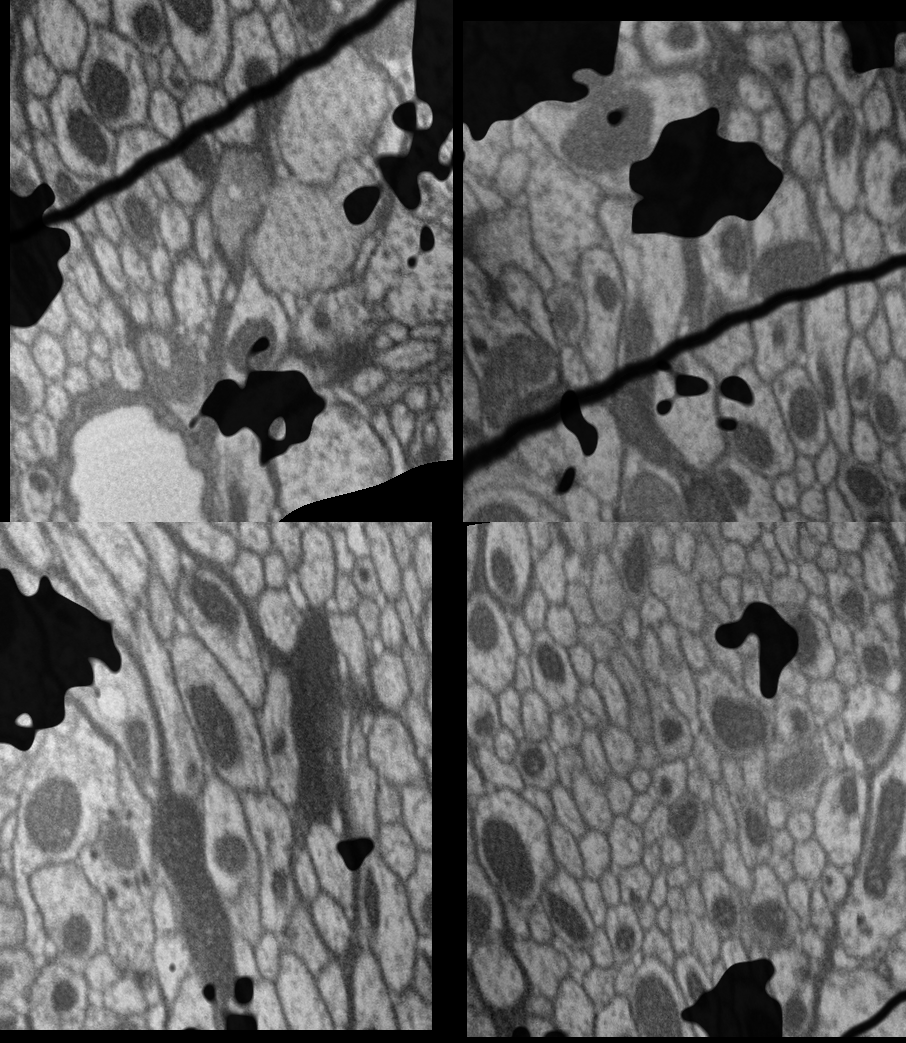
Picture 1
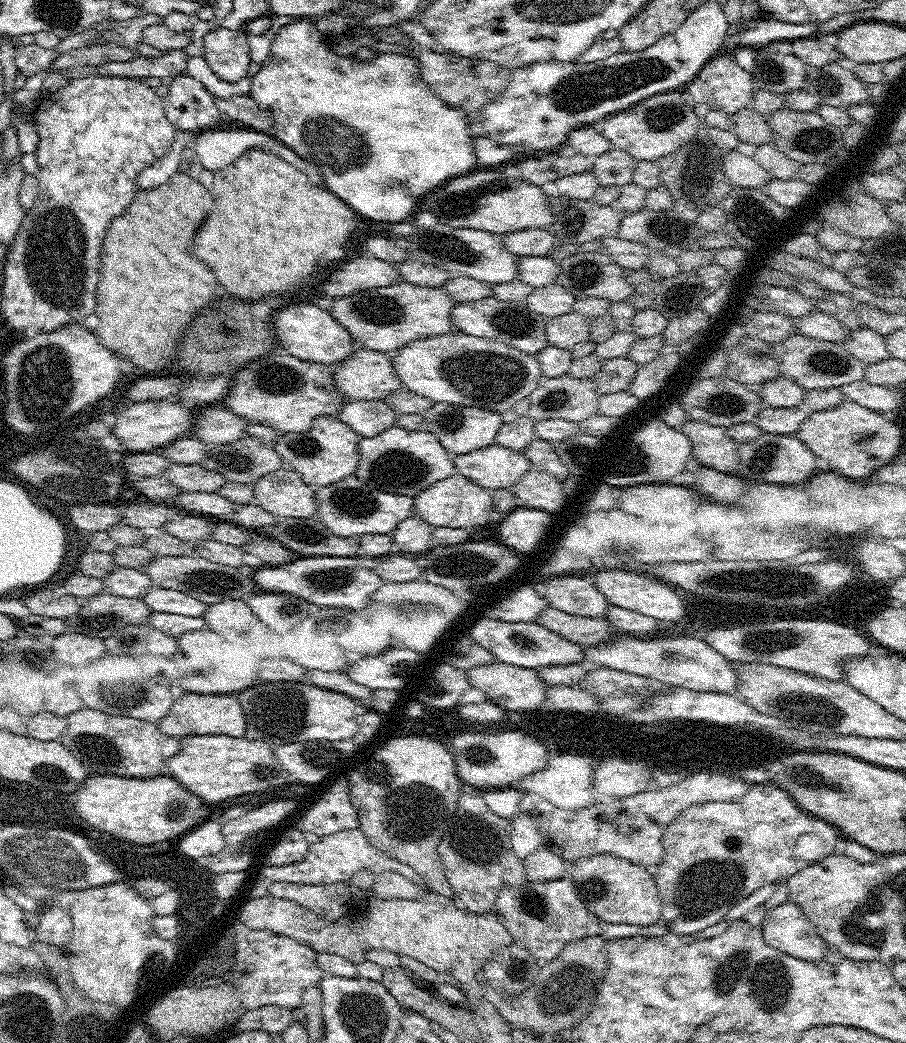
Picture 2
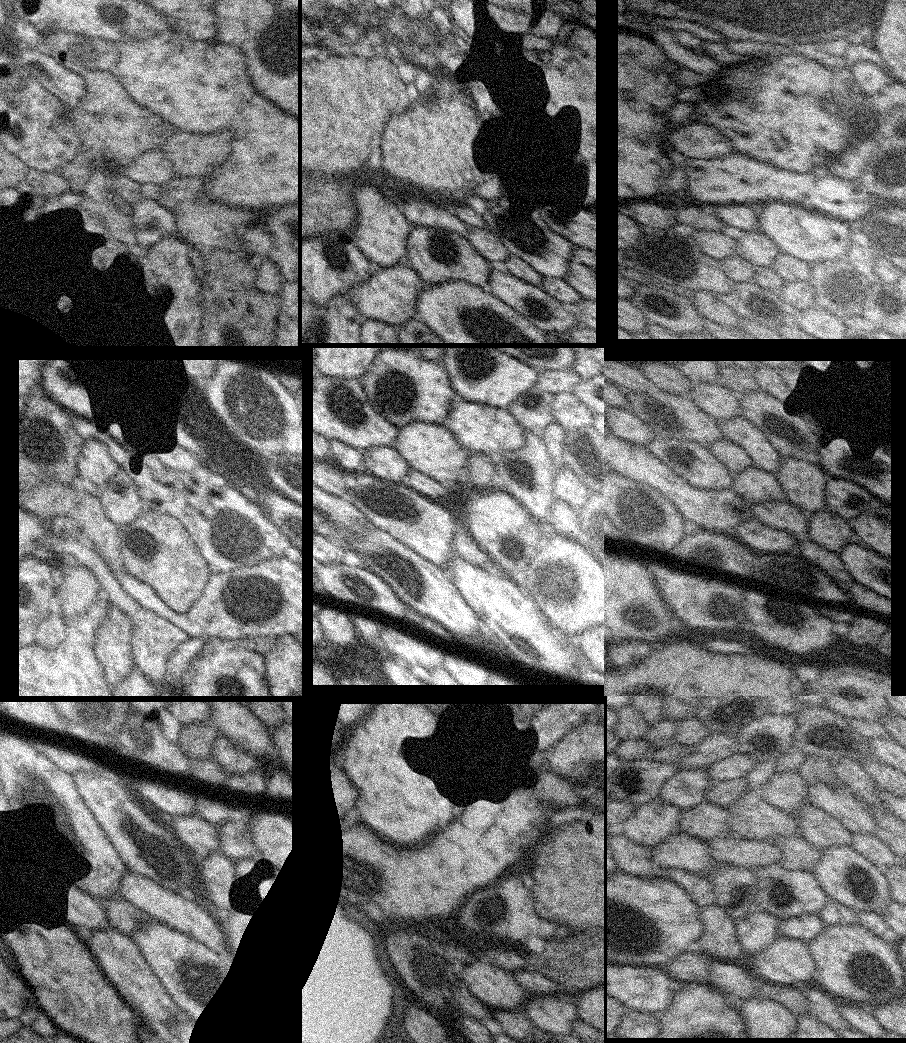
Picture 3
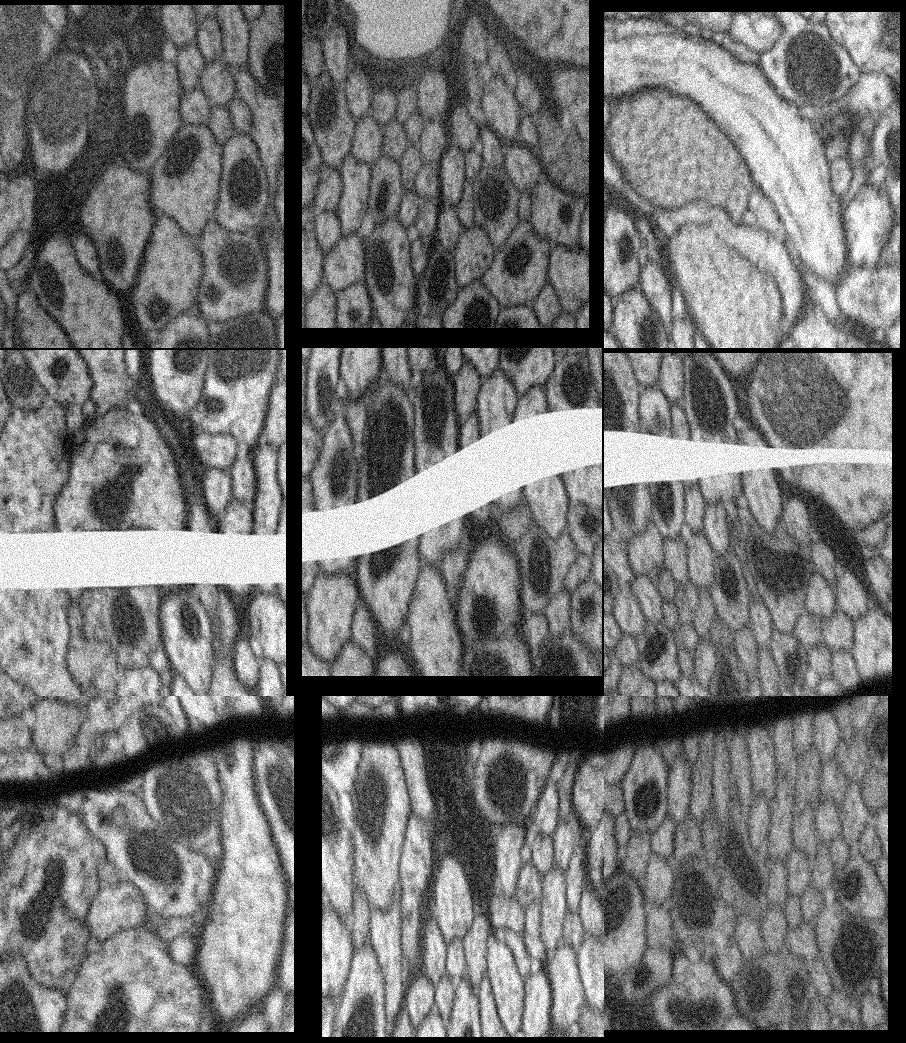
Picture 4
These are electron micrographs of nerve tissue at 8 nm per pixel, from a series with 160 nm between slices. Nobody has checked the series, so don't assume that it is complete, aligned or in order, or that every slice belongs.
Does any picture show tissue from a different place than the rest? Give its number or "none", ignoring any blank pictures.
none

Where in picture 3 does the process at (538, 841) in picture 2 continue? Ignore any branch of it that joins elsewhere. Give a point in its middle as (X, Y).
(95, 466)

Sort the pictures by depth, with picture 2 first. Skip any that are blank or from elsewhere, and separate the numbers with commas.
2, 1, 3, 4

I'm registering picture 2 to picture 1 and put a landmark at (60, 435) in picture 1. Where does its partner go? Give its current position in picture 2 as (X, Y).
(25, 587)

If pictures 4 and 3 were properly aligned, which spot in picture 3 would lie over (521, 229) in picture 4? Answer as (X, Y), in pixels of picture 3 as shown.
(586, 1037)

